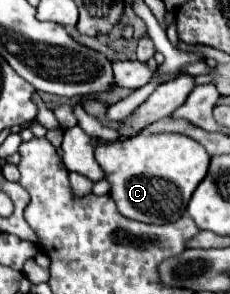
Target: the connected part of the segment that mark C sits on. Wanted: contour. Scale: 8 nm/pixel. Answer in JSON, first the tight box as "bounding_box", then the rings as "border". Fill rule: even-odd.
{"bounding_box":[95,132,211,224],"border":[[[141,132],[131,138],[103,142],[95,150],[95,158],[105,170],[105,180],[111,184],[109,194],[123,216],[147,224],[165,224],[185,214],[193,190],[207,174],[211,156],[189,136]]]}

